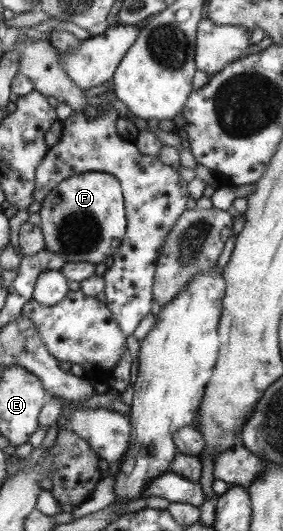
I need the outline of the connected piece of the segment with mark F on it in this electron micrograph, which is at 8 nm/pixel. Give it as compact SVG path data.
M85 172L72 174L61 180L49 193L43 202L35 209L39 213L40 230L44 239L44 249L56 253L65 262L98 264L107 260L117 252L125 231L125 214L122 191L113 175L101 172Z

